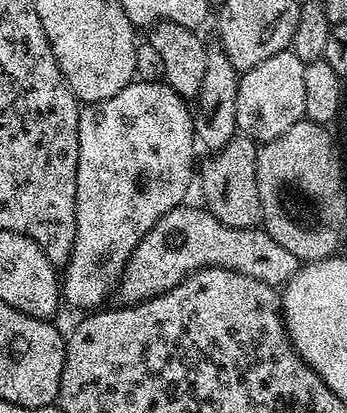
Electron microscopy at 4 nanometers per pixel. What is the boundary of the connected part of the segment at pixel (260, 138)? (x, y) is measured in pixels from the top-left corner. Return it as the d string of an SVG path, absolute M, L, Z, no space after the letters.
M284 51L257 63L244 72L237 87L237 111L235 128L242 136L256 143L272 141L277 135L285 135L305 117L305 63L297 55Z

